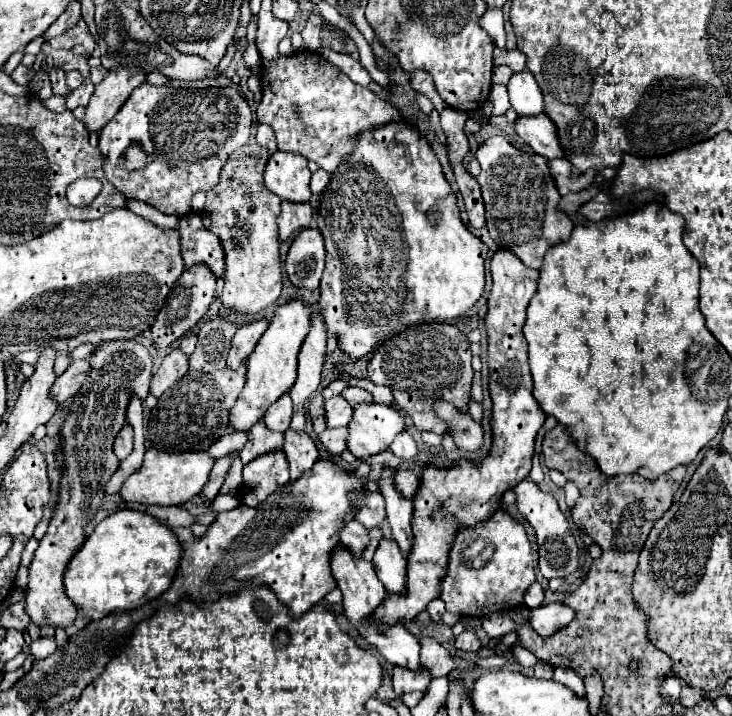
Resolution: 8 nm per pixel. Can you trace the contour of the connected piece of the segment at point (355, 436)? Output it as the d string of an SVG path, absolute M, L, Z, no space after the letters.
M357 404L349 422L347 450L365 460L389 448L393 438L405 430L401 414L387 404Z

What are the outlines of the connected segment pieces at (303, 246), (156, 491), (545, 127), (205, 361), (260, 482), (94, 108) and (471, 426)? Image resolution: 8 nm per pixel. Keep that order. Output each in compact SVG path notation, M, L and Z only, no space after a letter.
M313 228L301 230L293 240L285 258L287 278L297 288L317 290L323 268L325 268L325 246L321 232Z
M149 448L145 452L143 466L125 480L125 484L121 488L121 498L125 502L157 504L157 506L185 504L187 500L195 498L201 492L201 488L207 484L213 464L215 464L215 460L209 458L209 454L205 454L205 452L167 454L157 448Z
M525 116L515 120L515 134L525 140L535 154L545 158L561 158L563 150L557 140L555 124L545 116Z
M219 318L211 322L201 322L197 332L199 338L197 348L189 358L189 370L191 372L223 370L235 330L237 330L235 324L223 322Z
M281 450L263 454L243 468L243 486L239 490L239 502L249 508L257 508L269 494L289 484L289 466Z
M117 68L109 70L107 78L95 88L87 112L83 116L83 124L89 134L97 134L125 104L131 92L145 82L145 74L141 70L131 68Z
M437 402L433 406L435 414L441 416L443 422L447 422L447 430L453 434L453 440L457 448L477 452L483 446L483 430L481 424L471 418L471 414L457 410L449 402Z

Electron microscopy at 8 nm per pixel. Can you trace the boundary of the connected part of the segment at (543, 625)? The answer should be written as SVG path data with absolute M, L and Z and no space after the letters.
M561 602L543 604L529 610L529 624L539 636L553 636L557 630L565 628L575 618L575 612Z

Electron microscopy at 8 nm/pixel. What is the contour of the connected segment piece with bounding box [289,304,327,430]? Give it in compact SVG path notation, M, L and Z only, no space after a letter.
M313 304L311 328L305 336L301 350L299 350L299 368L297 368L297 382L293 384L289 396L293 400L293 420L291 430L305 430L305 410L303 404L317 392L321 382L321 368L325 360L325 340L327 340L327 326L321 318L319 304Z

